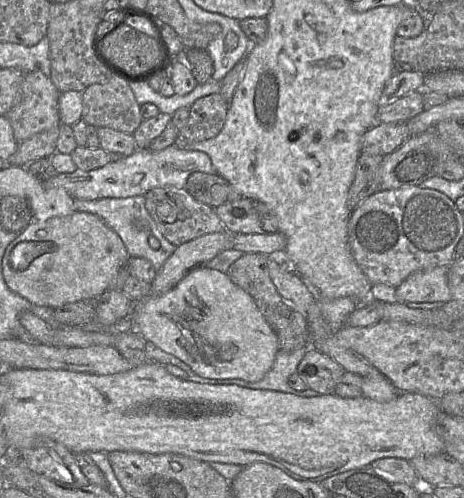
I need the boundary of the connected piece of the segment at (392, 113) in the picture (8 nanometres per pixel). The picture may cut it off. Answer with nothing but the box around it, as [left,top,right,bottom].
[376,90,424,124]

